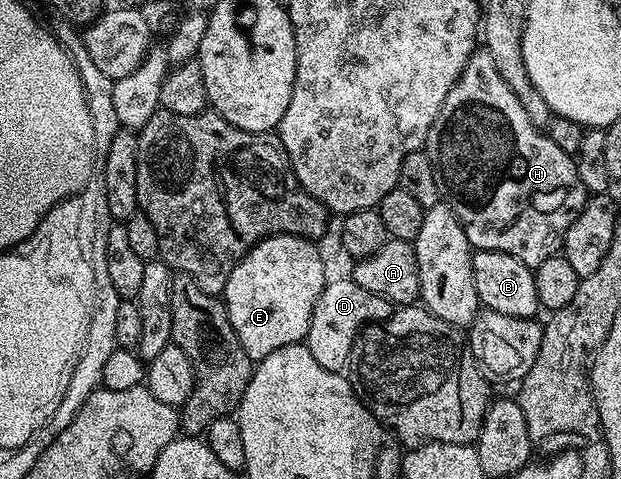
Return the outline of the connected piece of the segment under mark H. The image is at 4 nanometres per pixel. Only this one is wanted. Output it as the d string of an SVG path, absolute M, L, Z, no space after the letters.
M477 48L472 52L457 84L453 84L453 88L449 88L449 96L445 96L445 104L441 104L441 112L437 112L437 120L433 120L433 124L429 128L425 149L433 164L433 172L437 176L442 201L457 216L461 228L465 228L465 236L471 247L475 250L505 252L509 256L521 260L521 264L532 268L545 264L545 260L556 257L562 251L565 232L569 232L569 224L573 224L573 220L577 220L581 208L589 197L585 184L581 184L581 176L575 167L575 158L561 152L561 148L557 148L557 144L553 144L553 140L548 134L535 126L533 120L529 120L525 108L521 108L521 100L517 100L517 96L513 96L509 84L505 84L503 77L497 73L497 68L493 65L493 56L489 56L489 52L485 48Z

